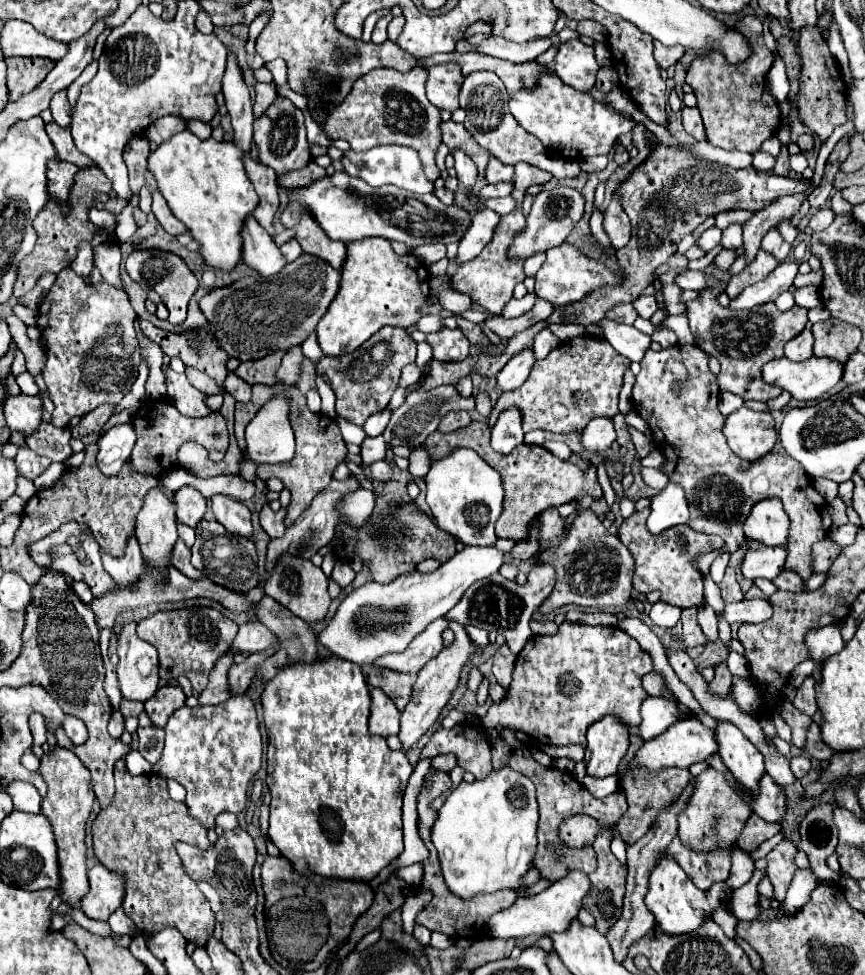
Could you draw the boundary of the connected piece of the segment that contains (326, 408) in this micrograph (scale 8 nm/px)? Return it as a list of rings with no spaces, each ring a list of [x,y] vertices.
[[[316,377],[316,385],[318,385],[318,393],[322,397],[322,415],[330,417],[330,419],[336,419],[336,411],[334,411],[334,393],[332,389],[328,387],[328,383],[322,379],[322,377]]]

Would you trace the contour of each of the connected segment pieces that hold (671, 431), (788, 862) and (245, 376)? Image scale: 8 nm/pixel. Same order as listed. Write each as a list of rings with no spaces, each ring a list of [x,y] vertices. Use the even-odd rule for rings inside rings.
[[[672,345],[662,351],[648,349],[640,367],[642,371],[636,375],[632,389],[632,405],[638,405],[640,417],[654,433],[654,443],[660,445],[666,455],[662,471],[672,483],[680,483],[686,491],[692,515],[688,525],[722,535],[726,541],[722,553],[734,553],[740,543],[744,543],[742,525],[752,505],[764,497],[778,497],[782,499],[791,523],[784,568],[808,579],[812,575],[810,549],[814,543],[826,539],[832,519],[824,497],[814,489],[798,461],[780,453],[768,453],[756,461],[744,461],[728,449],[726,437],[722,435],[724,415],[720,415],[716,407],[720,395],[716,375],[710,373],[708,357],[700,347]],[[674,385],[680,387],[680,391],[674,391]],[[708,467],[714,467],[714,471],[706,471]]]
[[[784,837],[766,857],[768,861],[768,879],[772,881],[774,887],[774,897],[778,903],[782,903],[786,899],[786,891],[788,891],[788,881],[792,881],[792,873],[796,873],[796,845],[792,843],[792,839]]]
[[[276,351],[258,361],[244,361],[234,371],[234,375],[240,377],[242,381],[246,381],[248,385],[272,385],[276,381],[274,371],[280,367],[282,355],[284,355],[284,351]]]

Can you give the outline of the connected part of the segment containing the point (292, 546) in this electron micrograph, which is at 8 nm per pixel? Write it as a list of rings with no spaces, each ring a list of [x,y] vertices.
[[[350,475],[350,477],[344,479],[344,481],[336,481],[336,479],[330,481],[330,485],[328,485],[322,493],[318,493],[318,495],[314,497],[312,505],[296,519],[296,523],[286,529],[284,537],[270,541],[270,545],[268,545],[268,559],[266,559],[266,577],[268,577],[268,573],[272,571],[274,561],[276,561],[276,557],[278,557],[282,551],[288,551],[288,553],[292,553],[292,555],[310,559],[312,555],[318,553],[320,547],[328,545],[328,543],[332,541],[334,529],[336,529],[336,525],[338,525],[338,521],[340,521],[340,501],[342,501],[348,493],[352,493],[352,491],[356,491],[356,489],[360,489],[360,487],[362,487],[362,485],[360,485],[360,481],[356,479],[356,475]]]

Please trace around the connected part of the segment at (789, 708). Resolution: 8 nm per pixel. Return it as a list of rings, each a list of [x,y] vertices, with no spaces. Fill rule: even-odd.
[[[786,701],[782,705],[782,713],[784,721],[790,725],[792,729],[792,745],[796,745],[798,749],[804,751],[804,741],[806,741],[806,733],[808,733],[808,727],[812,725],[812,719],[804,713],[800,713],[790,701]]]

